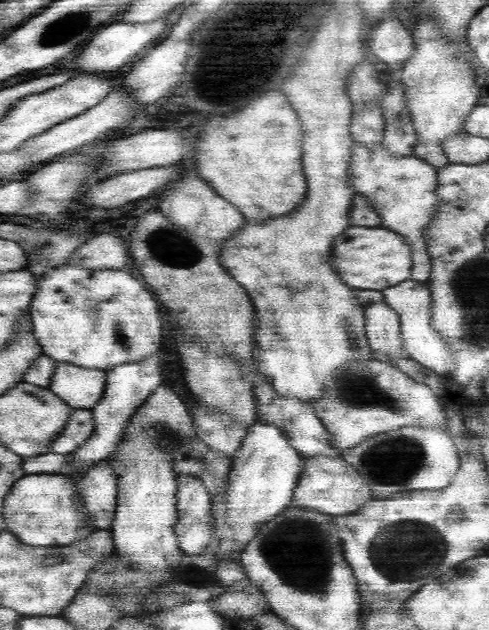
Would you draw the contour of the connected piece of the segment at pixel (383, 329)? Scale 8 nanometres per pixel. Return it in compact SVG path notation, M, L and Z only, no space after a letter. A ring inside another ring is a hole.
M386 303L366 305L366 337L374 355L394 365L398 359L408 359L402 341L400 315Z

